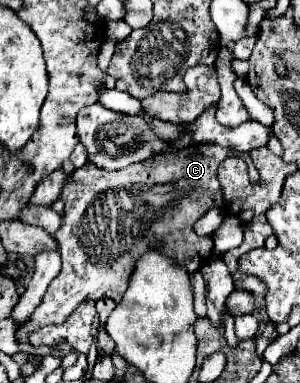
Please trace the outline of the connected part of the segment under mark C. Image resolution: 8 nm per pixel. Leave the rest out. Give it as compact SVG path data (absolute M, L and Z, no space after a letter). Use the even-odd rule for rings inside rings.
M189 145L177 153L159 153L117 171L105 171L95 163L75 169L63 185L61 199L65 201L65 215L61 231L55 233L63 267L49 283L41 307L37 307L37 313L29 319L29 327L25 327L25 335L21 335L19 341L27 341L29 331L37 327L65 321L77 303L85 299L99 301L109 297L119 303L129 287L135 263L145 249L173 259L185 267L189 275L199 271L211 259L213 237L197 235L193 225L207 209L219 203L222 208L227 205L221 197L217 167L231 155L241 153L217 145ZM157 191L163 191L163 195ZM161 199L163 205L155 205L161 203Z

